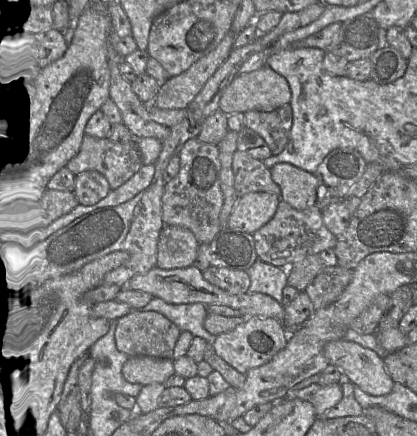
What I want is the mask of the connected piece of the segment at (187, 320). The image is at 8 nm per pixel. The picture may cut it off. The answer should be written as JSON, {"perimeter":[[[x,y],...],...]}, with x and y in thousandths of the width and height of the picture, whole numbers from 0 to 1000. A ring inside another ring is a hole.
{"perimeter":[[[367,681],[336,713],[376,716],[417,741],[432,759],[451,759],[465,773],[480,773],[504,789],[511,789],[518,778],[518,771],[489,752],[496,711],[484,695],[405,697],[384,683]]]}

